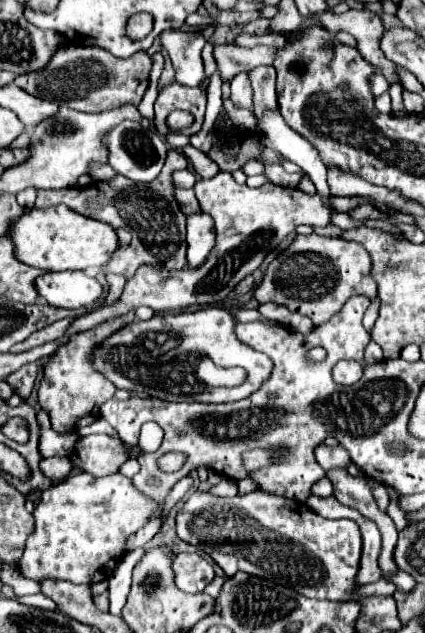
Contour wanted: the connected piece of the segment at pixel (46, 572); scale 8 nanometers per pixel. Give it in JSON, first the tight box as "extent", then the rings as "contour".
{"extent":[16,472,192,586],"contour":[[[80,472],[70,476],[42,492],[34,510],[36,528],[26,540],[24,554],[16,568],[22,578],[36,582],[50,578],[90,586],[108,580],[126,554],[128,536],[146,526],[150,516],[158,516],[160,524],[164,524],[170,508],[180,502],[190,488],[192,478],[186,476],[168,492],[162,506],[154,508],[154,500],[132,488],[132,480],[122,474],[94,478],[88,472]]]}

